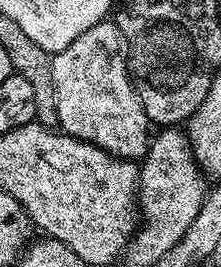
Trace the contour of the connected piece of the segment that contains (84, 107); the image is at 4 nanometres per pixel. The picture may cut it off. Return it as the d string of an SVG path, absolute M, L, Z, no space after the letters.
M111 19L90 26L90 30L86 30L86 34L78 34L78 38L74 38L66 50L55 53L52 56L52 77L58 124L67 135L96 144L111 156L119 156L121 160L136 162L148 151L150 121L142 110L140 97L132 85L132 77L128 75L128 61L120 28Z

